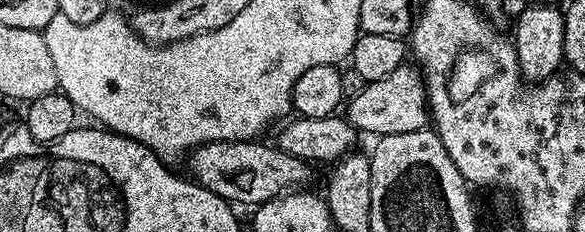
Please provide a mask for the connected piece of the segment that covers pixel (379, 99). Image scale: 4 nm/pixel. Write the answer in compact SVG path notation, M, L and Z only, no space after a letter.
M403 64L400 68L396 68L396 72L384 76L384 80L365 83L363 91L349 99L344 114L363 135L381 136L427 129L426 84L421 70L417 65Z

